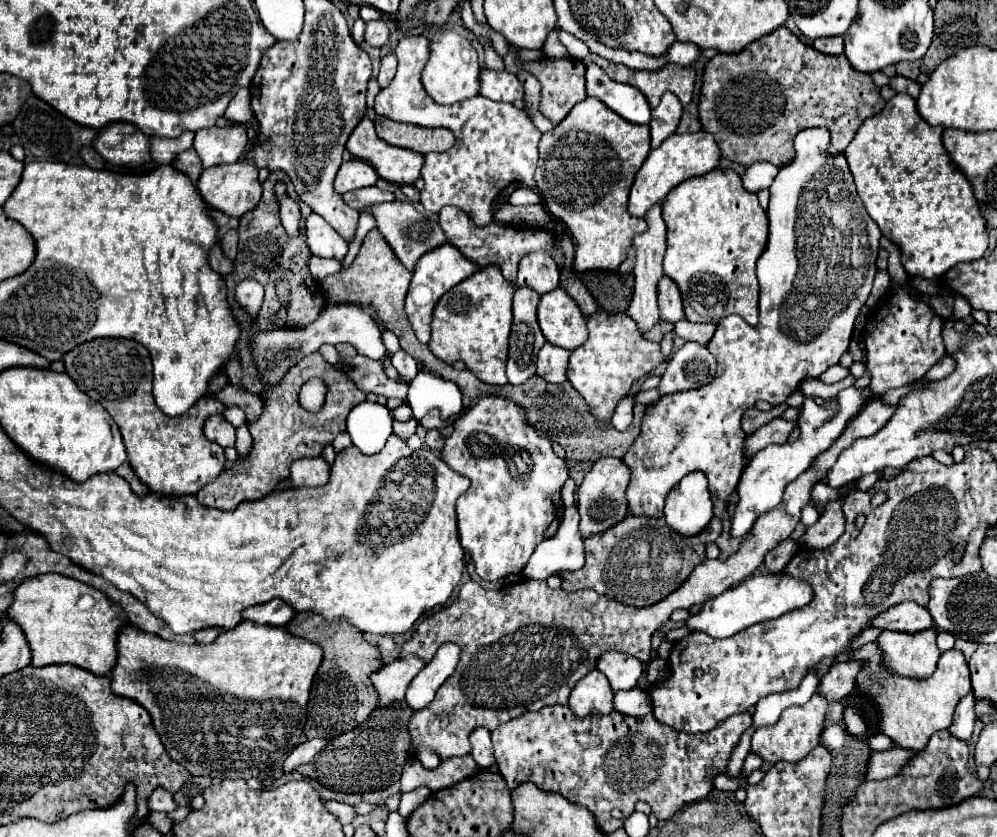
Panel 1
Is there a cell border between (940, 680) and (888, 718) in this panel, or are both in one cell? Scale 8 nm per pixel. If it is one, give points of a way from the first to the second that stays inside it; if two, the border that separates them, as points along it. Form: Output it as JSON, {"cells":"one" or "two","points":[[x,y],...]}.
{"cells":"one","points":[[902,703]]}

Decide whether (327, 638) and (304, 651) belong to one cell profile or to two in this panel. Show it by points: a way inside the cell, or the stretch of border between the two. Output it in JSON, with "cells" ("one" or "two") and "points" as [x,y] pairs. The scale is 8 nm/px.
{"cells":"two","points":[[286,626],[291,633],[308,639],[310,642],[318,643],[324,651],[323,662],[315,675],[311,689],[304,731]]}

